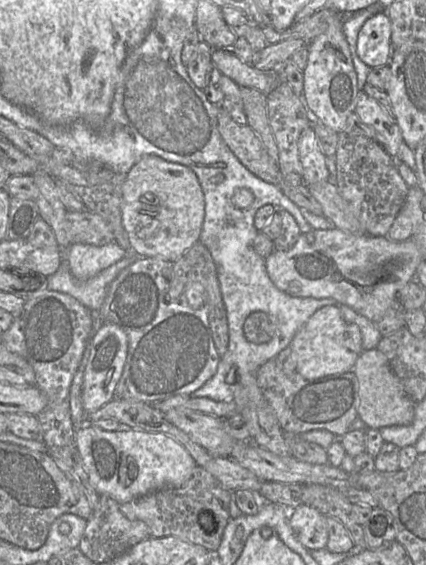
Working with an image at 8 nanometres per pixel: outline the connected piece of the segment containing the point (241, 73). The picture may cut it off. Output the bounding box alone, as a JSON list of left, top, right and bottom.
[211,50,280,93]

